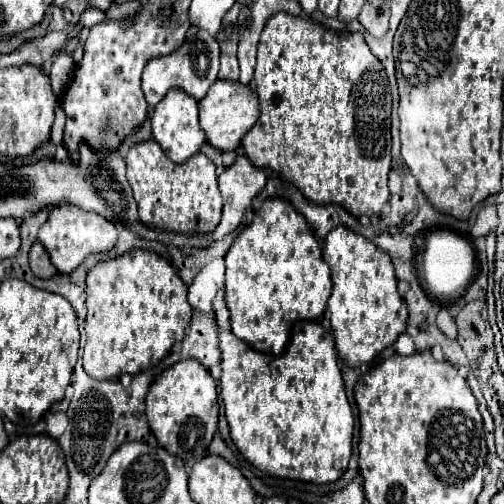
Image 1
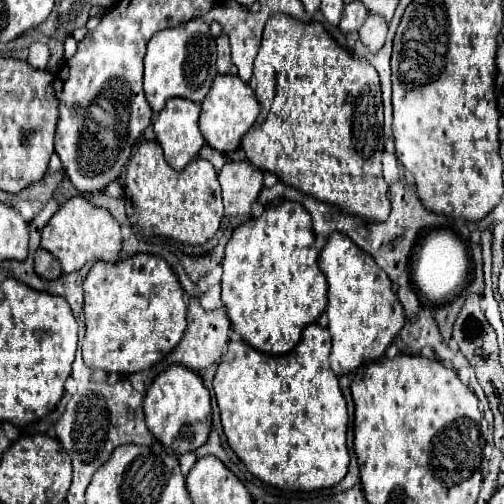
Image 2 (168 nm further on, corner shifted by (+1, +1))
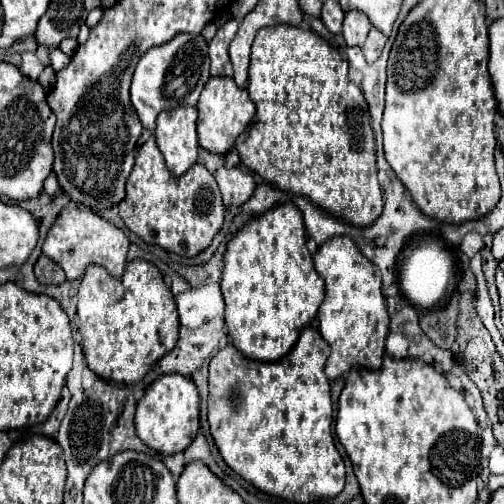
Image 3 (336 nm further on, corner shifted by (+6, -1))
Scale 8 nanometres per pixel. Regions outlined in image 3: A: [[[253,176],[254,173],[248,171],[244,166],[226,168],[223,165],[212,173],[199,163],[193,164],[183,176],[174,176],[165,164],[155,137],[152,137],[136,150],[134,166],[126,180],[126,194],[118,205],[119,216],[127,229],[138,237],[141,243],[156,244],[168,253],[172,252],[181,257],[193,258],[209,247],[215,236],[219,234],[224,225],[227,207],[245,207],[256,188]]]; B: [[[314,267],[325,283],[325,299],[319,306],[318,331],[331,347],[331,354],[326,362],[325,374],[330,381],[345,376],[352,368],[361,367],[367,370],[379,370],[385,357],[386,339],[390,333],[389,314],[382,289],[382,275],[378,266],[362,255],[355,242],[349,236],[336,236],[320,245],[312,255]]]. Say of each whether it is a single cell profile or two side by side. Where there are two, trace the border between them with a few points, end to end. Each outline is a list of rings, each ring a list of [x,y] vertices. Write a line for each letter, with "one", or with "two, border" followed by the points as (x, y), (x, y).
A: two, border (214, 173), (222, 202), (226, 207)
B: one

